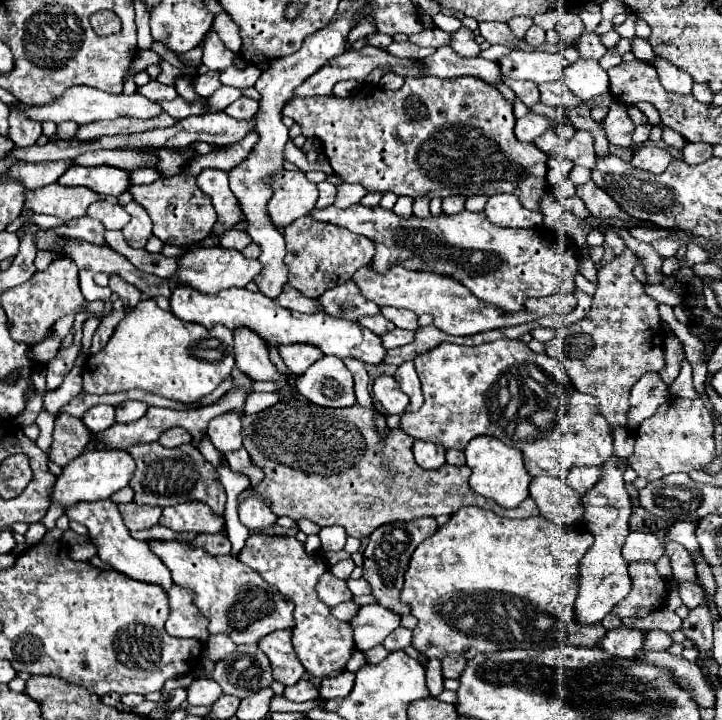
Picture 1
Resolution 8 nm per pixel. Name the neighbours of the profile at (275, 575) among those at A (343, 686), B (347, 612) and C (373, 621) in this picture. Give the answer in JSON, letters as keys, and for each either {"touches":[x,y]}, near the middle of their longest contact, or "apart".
{"A":{"touches":[334,673]},"B":{"touches":[336,617]},"C":{"touches":[352,635]}}

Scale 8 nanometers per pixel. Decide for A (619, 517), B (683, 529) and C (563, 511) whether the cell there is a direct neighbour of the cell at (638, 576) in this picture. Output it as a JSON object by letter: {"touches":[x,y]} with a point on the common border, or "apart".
{"A":{"touches":[630,589]},"B":"apart","C":"apart"}

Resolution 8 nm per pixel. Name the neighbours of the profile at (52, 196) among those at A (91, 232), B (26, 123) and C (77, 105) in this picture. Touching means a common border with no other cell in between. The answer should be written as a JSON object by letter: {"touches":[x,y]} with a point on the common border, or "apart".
{"A":{"touches":[76,218]},"B":"apart","C":"apart"}

